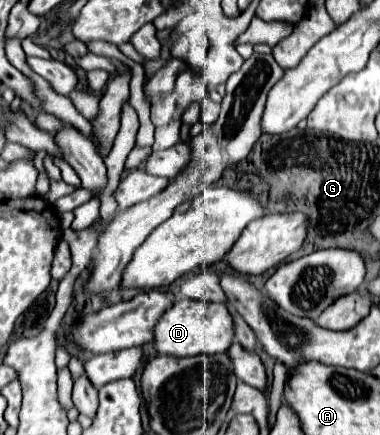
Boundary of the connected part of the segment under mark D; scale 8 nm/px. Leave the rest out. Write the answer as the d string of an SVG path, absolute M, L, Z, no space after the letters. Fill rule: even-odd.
M178 299L170 309L166 309L160 321L154 325L154 349L160 355L174 357L194 357L194 355L214 355L224 353L234 339L232 315L226 305L204 303L192 299Z

